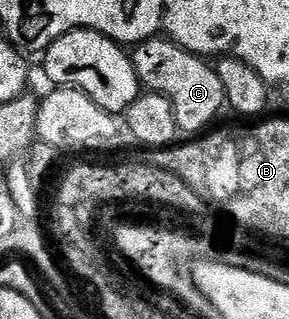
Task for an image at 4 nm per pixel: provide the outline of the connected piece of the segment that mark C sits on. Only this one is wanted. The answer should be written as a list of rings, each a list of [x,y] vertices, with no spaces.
[[[162,35],[141,42],[132,50],[131,56],[142,86],[150,93],[163,95],[163,99],[171,103],[175,123],[182,134],[204,134],[212,126],[209,124],[220,115],[221,109],[226,108],[223,79],[219,79],[216,68],[206,58],[188,53],[168,37]]]

